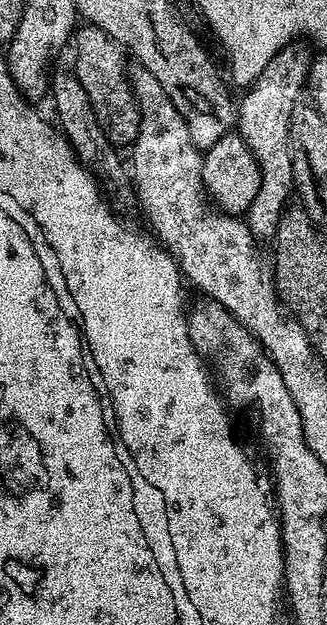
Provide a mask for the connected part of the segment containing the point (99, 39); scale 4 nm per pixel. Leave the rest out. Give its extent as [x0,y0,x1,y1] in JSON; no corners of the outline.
[72,25,141,148]

